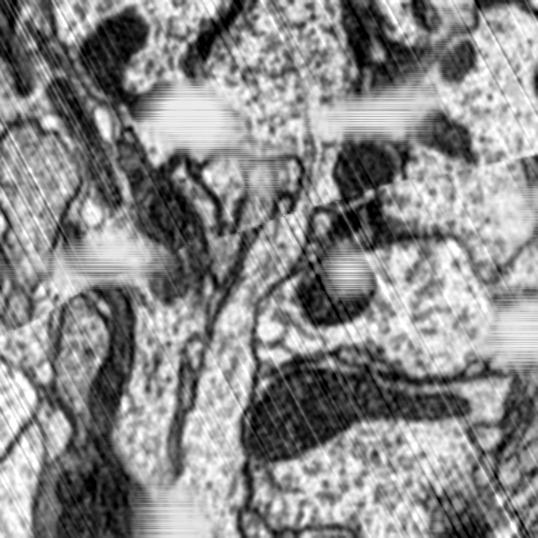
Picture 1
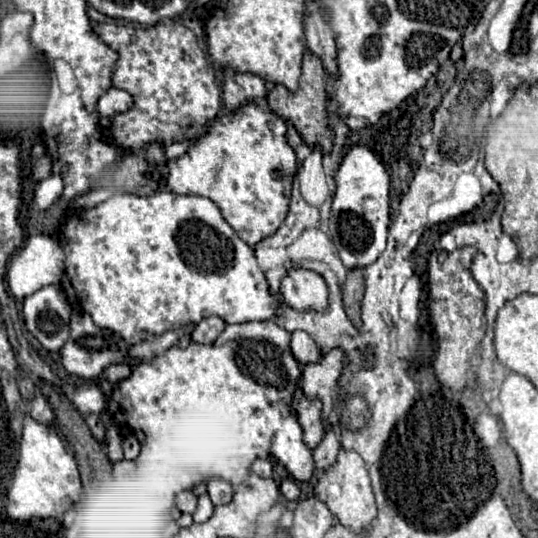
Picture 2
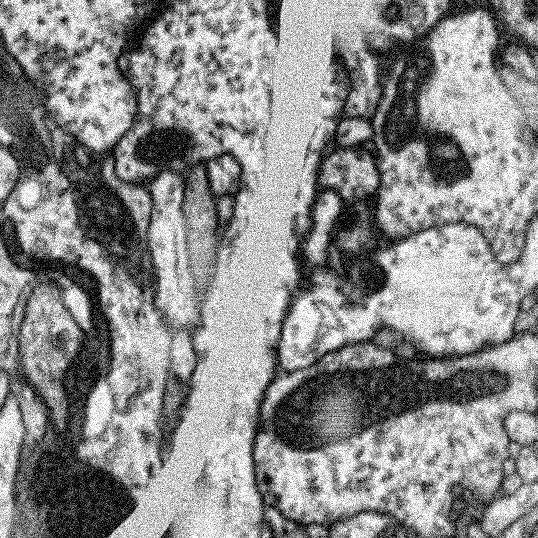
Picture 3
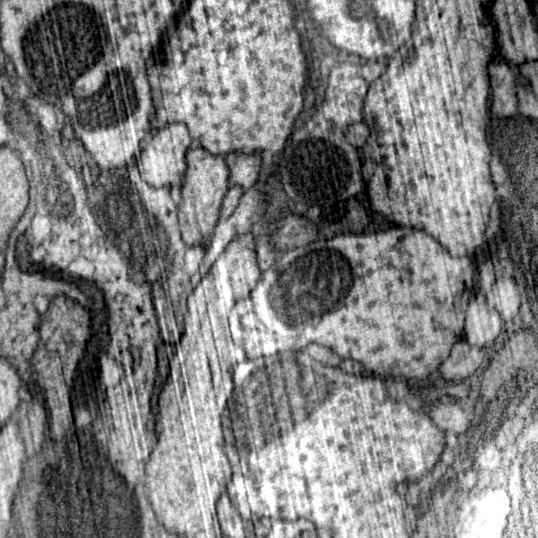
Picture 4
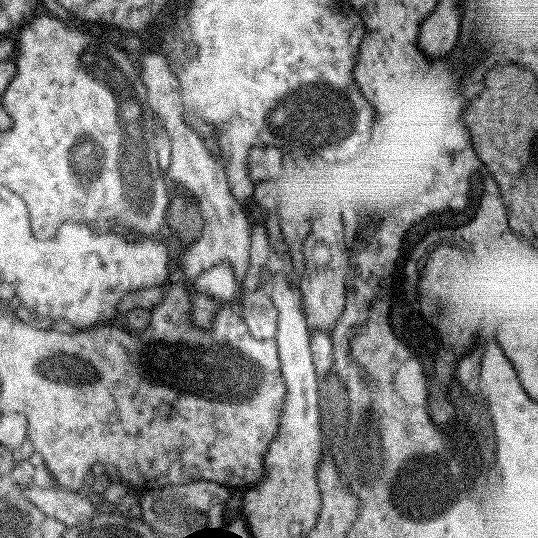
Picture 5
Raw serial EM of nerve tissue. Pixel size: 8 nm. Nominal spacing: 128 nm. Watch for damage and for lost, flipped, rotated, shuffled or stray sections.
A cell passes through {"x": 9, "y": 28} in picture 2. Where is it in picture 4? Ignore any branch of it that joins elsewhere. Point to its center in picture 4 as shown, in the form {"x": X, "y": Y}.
{"x": 503, "y": 83}

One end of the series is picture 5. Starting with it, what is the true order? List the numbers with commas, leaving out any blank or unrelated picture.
5, 3, 1, 4, 2

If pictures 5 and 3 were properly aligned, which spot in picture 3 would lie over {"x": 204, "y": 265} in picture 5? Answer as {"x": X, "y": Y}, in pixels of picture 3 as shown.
{"x": 341, "y": 301}

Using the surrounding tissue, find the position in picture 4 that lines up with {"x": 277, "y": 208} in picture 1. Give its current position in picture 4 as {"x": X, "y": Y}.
{"x": 226, "y": 211}

